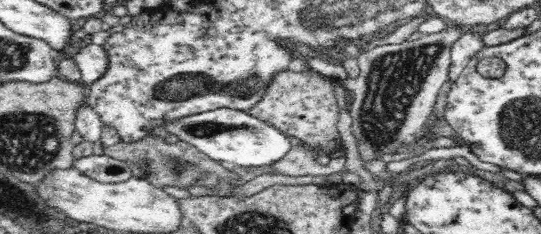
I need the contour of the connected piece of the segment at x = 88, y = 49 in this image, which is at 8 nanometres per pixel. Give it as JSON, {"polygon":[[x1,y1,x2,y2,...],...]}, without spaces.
{"polygon":[[92,43,82,47,72,59,80,70,80,82,86,84,96,82,109,65,109,56,103,45]]}

